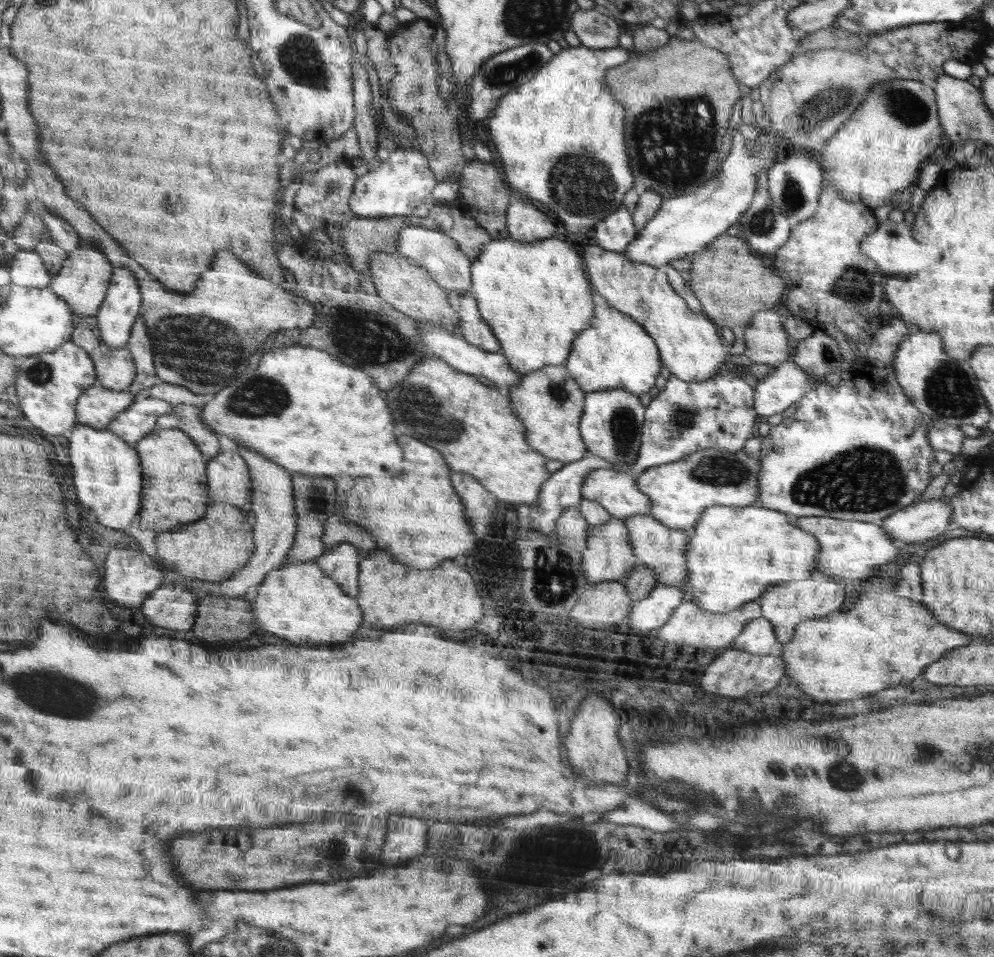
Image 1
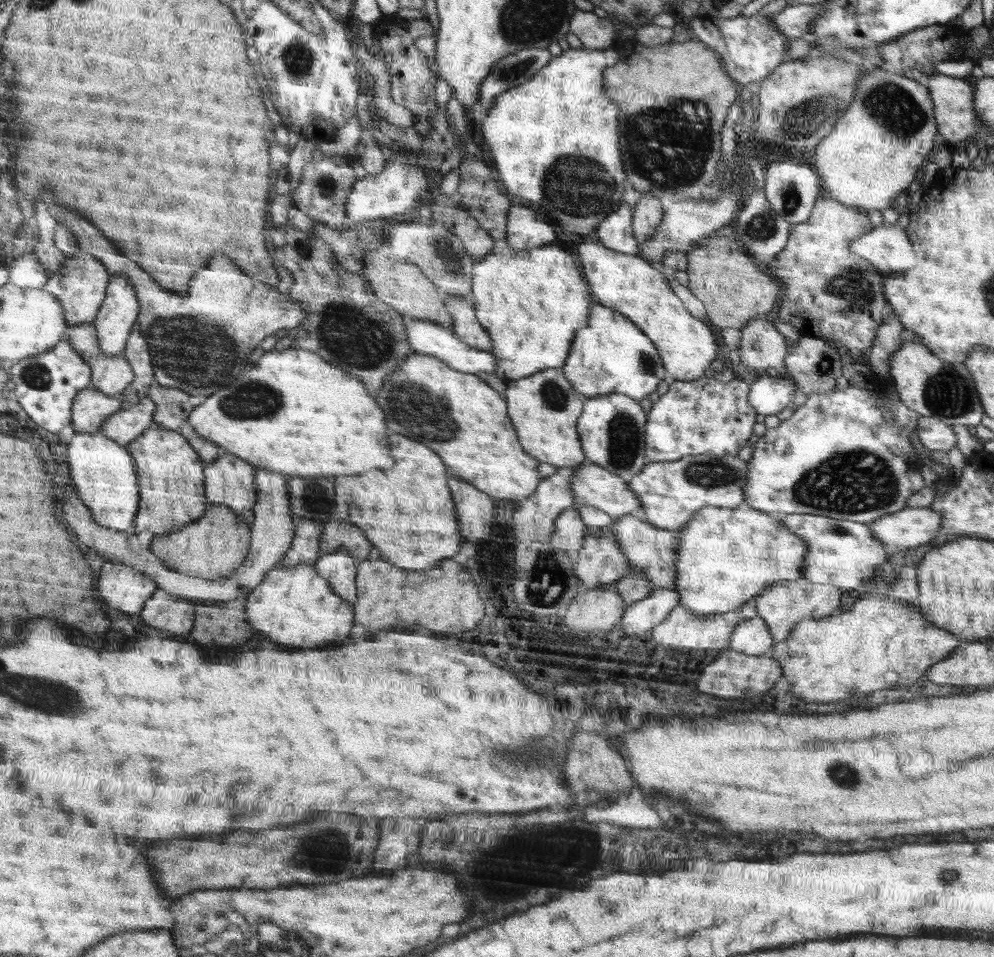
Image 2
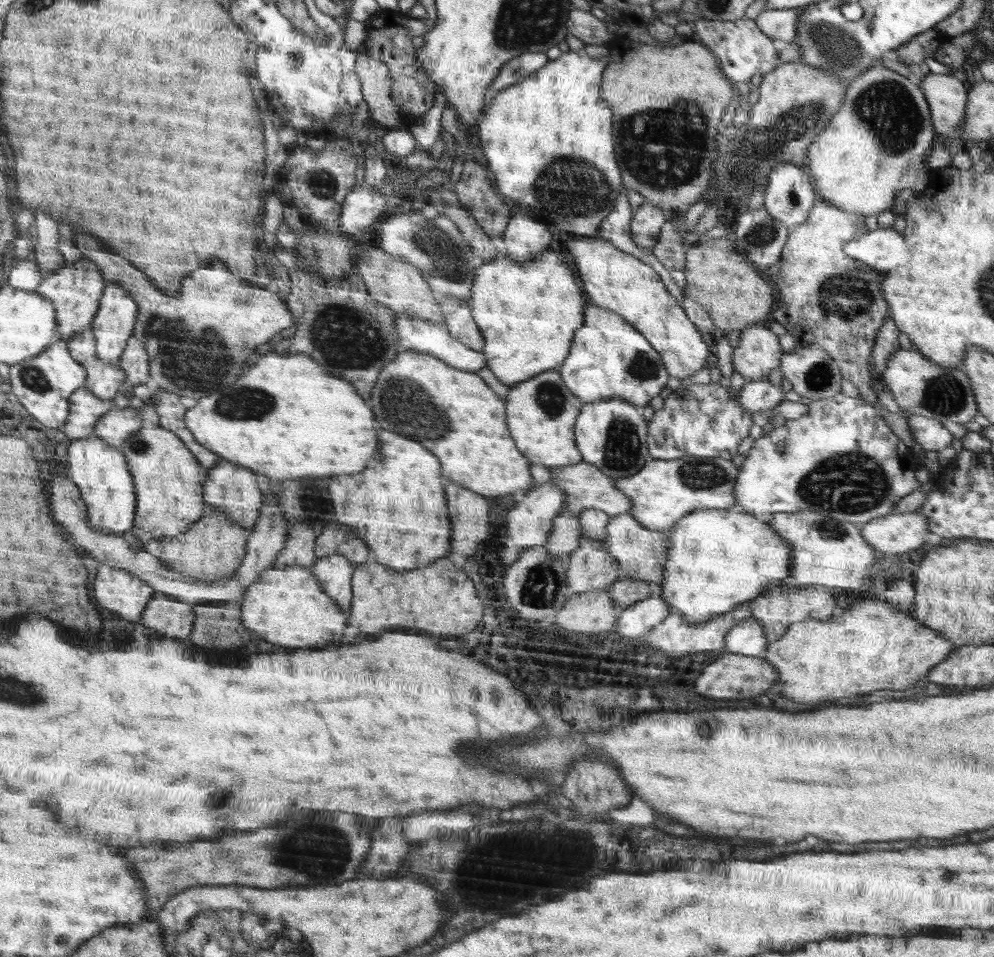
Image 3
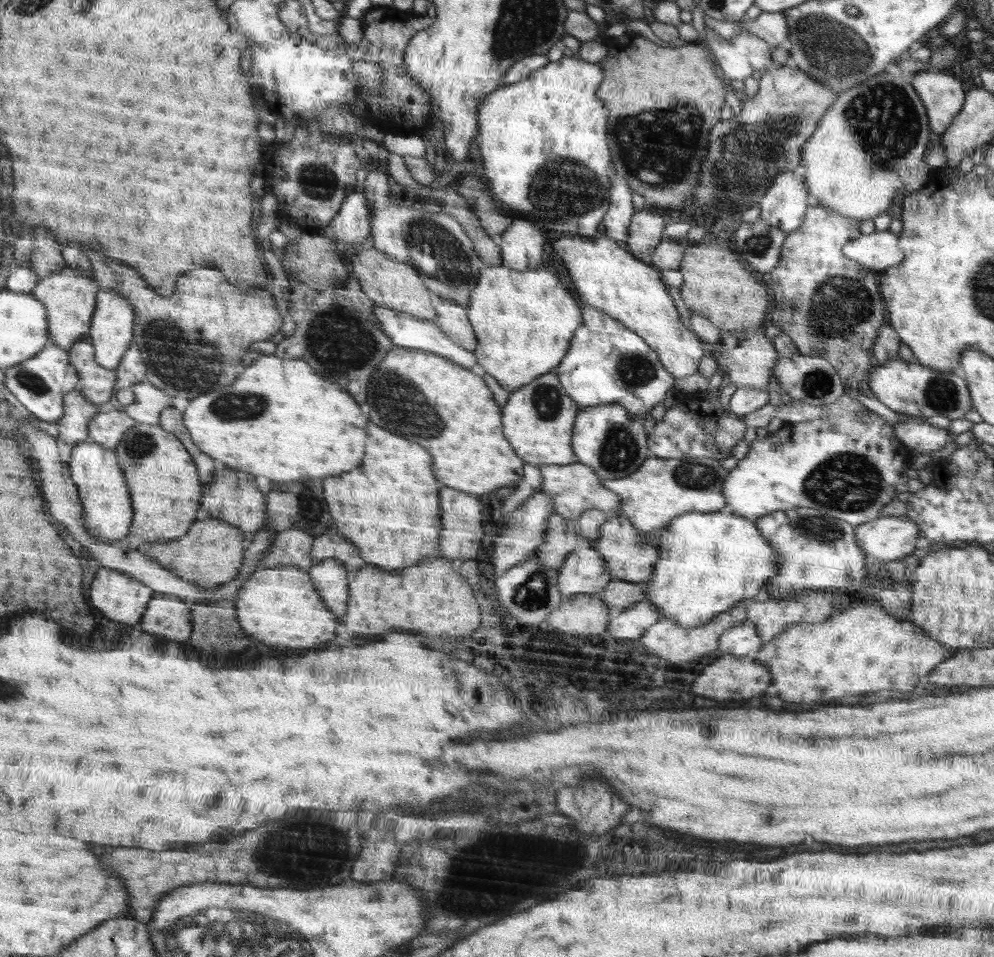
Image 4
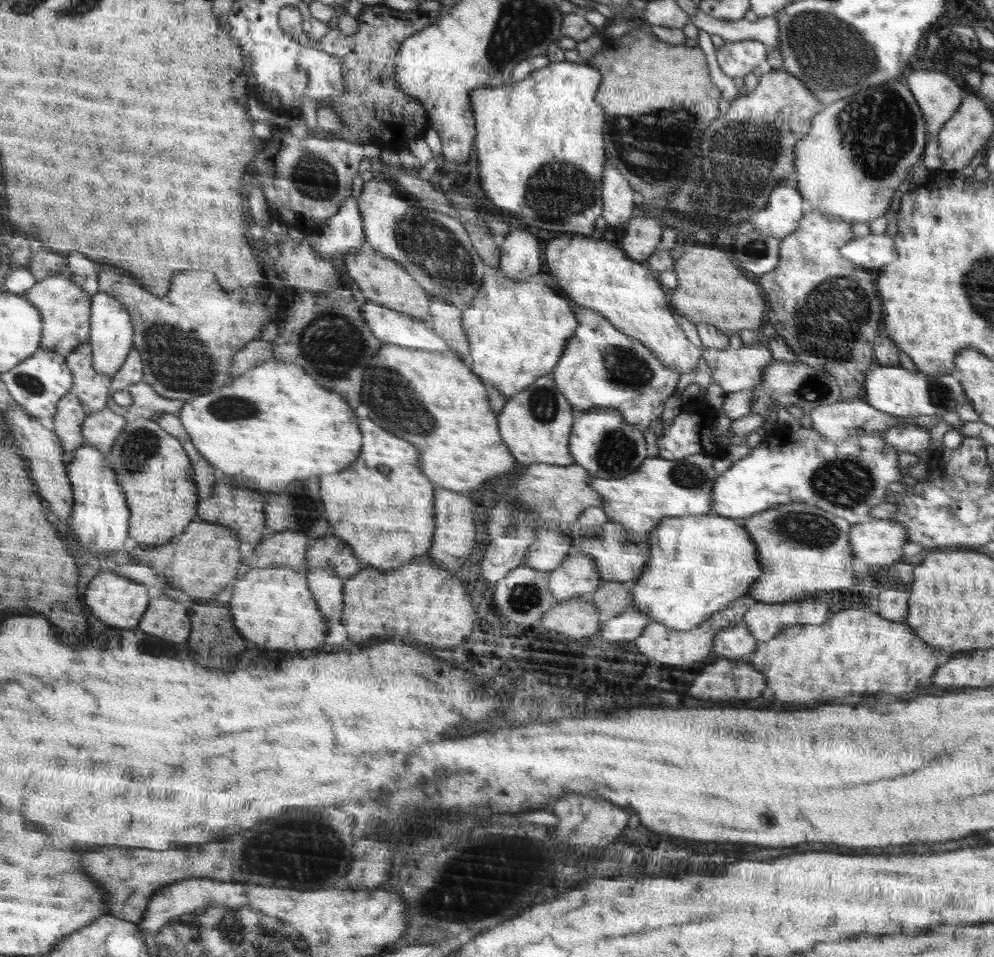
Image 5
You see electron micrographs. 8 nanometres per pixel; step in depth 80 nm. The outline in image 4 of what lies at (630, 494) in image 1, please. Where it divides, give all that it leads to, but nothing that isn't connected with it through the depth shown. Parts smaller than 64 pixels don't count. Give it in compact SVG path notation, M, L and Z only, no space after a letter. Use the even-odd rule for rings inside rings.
M580 462L569 465L539 465L538 466L542 475L542 482L538 487L538 491L541 490L544 494L553 498L553 509L555 514L560 514L562 518L576 521L582 513L585 513L590 509L600 509L604 512L609 510L618 514L619 508L621 507L621 498L613 491L608 490L604 485L604 480L596 473L592 466L586 466Z

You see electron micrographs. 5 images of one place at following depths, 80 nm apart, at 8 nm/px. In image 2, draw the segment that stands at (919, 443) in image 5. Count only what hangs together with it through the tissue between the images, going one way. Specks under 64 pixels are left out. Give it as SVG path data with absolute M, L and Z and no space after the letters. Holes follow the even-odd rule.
M921 416L918 418L915 433L924 448L931 451L946 451L956 447L956 435L951 427L937 418Z

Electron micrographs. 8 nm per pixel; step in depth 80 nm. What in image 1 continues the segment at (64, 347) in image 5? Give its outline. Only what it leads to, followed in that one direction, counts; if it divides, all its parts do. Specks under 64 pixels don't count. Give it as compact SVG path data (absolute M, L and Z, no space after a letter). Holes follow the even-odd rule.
M80 239L78 249L69 252L68 259L64 260L60 270L51 277L48 287L70 303L70 307L74 311L74 318L95 316L98 309L101 308L102 301L108 296L113 269L112 263L106 259L102 248Z

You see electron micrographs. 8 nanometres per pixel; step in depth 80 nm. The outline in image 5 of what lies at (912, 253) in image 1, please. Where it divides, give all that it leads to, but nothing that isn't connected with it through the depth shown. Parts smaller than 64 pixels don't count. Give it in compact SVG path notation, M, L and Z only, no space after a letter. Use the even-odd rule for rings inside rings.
M886 233L854 237L841 250L850 262L864 266L864 268L880 268L896 260L896 244L894 239Z

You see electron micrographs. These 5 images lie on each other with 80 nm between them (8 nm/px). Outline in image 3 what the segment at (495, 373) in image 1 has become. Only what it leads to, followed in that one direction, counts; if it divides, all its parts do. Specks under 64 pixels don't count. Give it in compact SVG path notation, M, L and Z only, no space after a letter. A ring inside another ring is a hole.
M396 314L396 316L398 316L398 322L395 322L395 324L398 324L398 326L395 326L395 328L398 335L400 335L400 346L404 350L428 353L442 359L458 370L470 370L473 373L480 370L480 368L484 368L484 366L488 366L488 359L485 358L481 351L474 350L459 339L454 338L443 323L435 323L429 319L418 318L414 315Z

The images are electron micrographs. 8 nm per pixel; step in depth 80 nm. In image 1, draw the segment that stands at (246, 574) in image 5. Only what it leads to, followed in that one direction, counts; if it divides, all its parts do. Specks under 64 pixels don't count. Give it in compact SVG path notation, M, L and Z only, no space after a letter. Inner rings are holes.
M315 560L284 564L269 572L252 602L253 612L258 614L258 626L278 638L290 640L296 646L344 642L362 624L362 612L356 600L348 598L339 583L325 574Z

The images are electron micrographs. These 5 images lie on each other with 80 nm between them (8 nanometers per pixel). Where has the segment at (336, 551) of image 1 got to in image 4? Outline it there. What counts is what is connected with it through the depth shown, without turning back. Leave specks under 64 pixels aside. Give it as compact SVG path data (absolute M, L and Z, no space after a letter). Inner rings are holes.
M336 558L324 559L310 568L309 577L318 595L325 600L325 606L330 606L334 614L344 616L348 604L348 574L346 567Z

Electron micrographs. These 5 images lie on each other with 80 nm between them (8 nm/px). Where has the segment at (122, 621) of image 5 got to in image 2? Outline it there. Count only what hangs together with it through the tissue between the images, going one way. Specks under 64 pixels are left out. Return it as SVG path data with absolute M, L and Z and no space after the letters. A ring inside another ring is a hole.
M119 562L104 564L98 580L98 592L102 594L102 601L110 608L122 610L126 614L138 614L158 590L157 583L141 570L129 566L125 568Z

